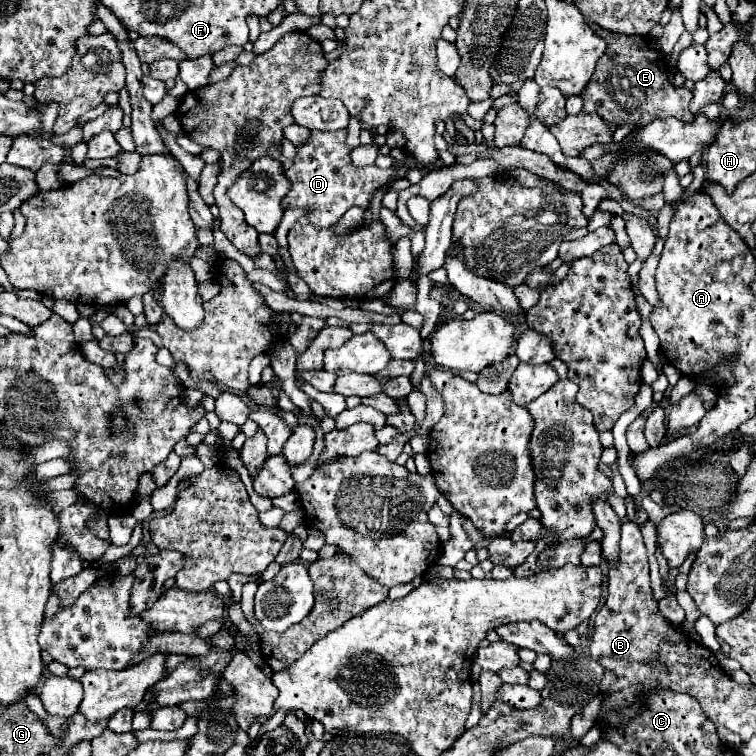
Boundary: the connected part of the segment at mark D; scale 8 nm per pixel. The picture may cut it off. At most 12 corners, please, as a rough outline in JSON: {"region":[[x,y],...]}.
{"region":[[313,131],[283,207],[331,227],[397,177],[351,165],[347,131]]}

